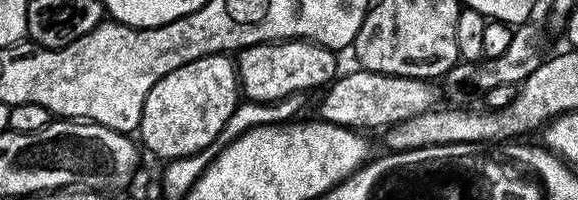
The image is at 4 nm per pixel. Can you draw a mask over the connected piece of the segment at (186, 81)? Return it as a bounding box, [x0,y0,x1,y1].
[140,55,238,162]

